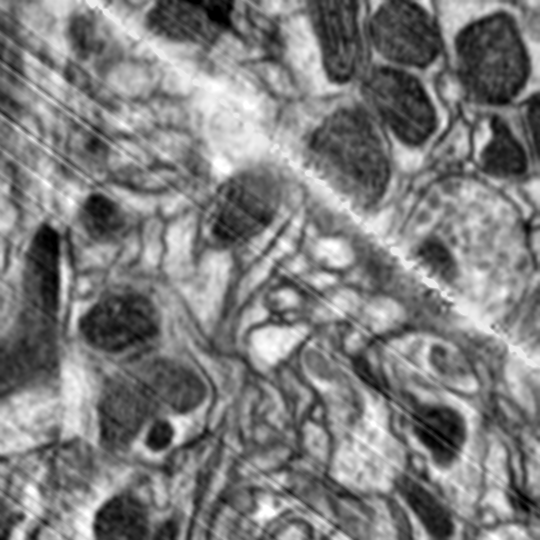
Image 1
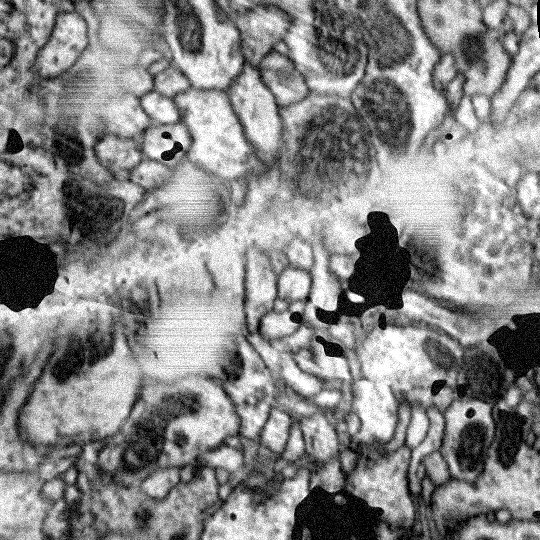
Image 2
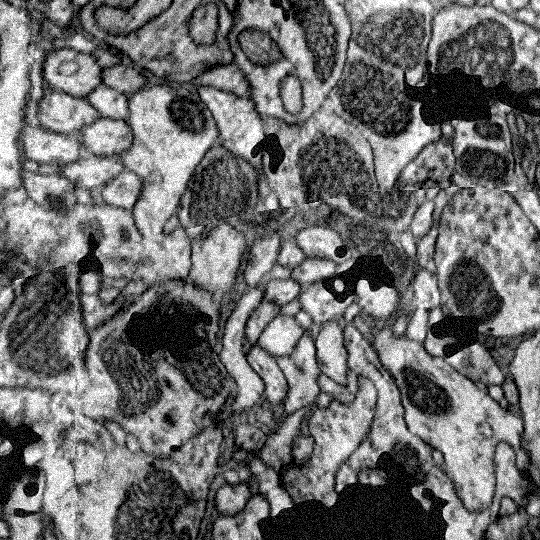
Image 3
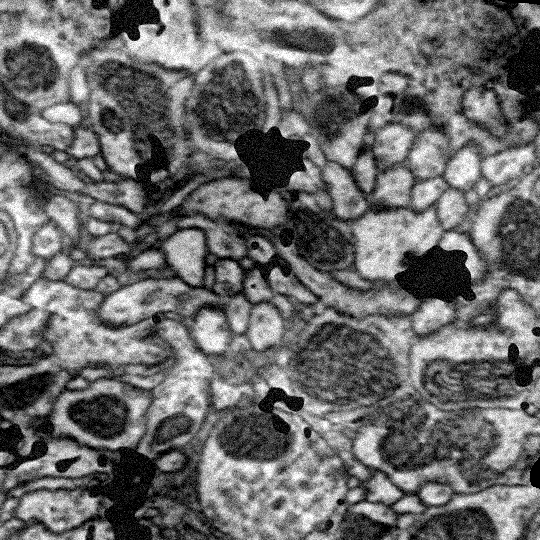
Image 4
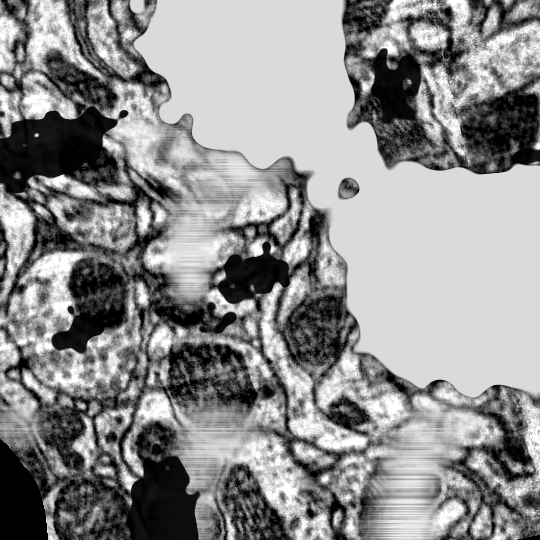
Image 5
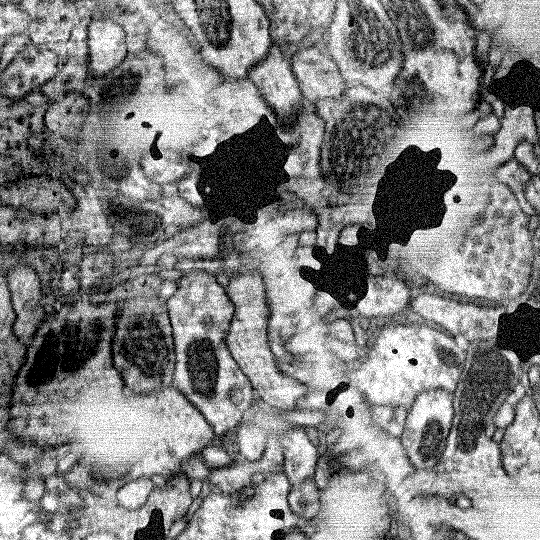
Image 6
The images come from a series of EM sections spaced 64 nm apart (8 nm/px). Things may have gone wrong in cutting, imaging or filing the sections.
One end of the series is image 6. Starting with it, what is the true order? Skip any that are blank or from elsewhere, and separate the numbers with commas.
6, 2, 4, 1, 5, 3

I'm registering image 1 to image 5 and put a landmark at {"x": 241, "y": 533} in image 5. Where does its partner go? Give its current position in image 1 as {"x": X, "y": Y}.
{"x": 350, "y": 15}

